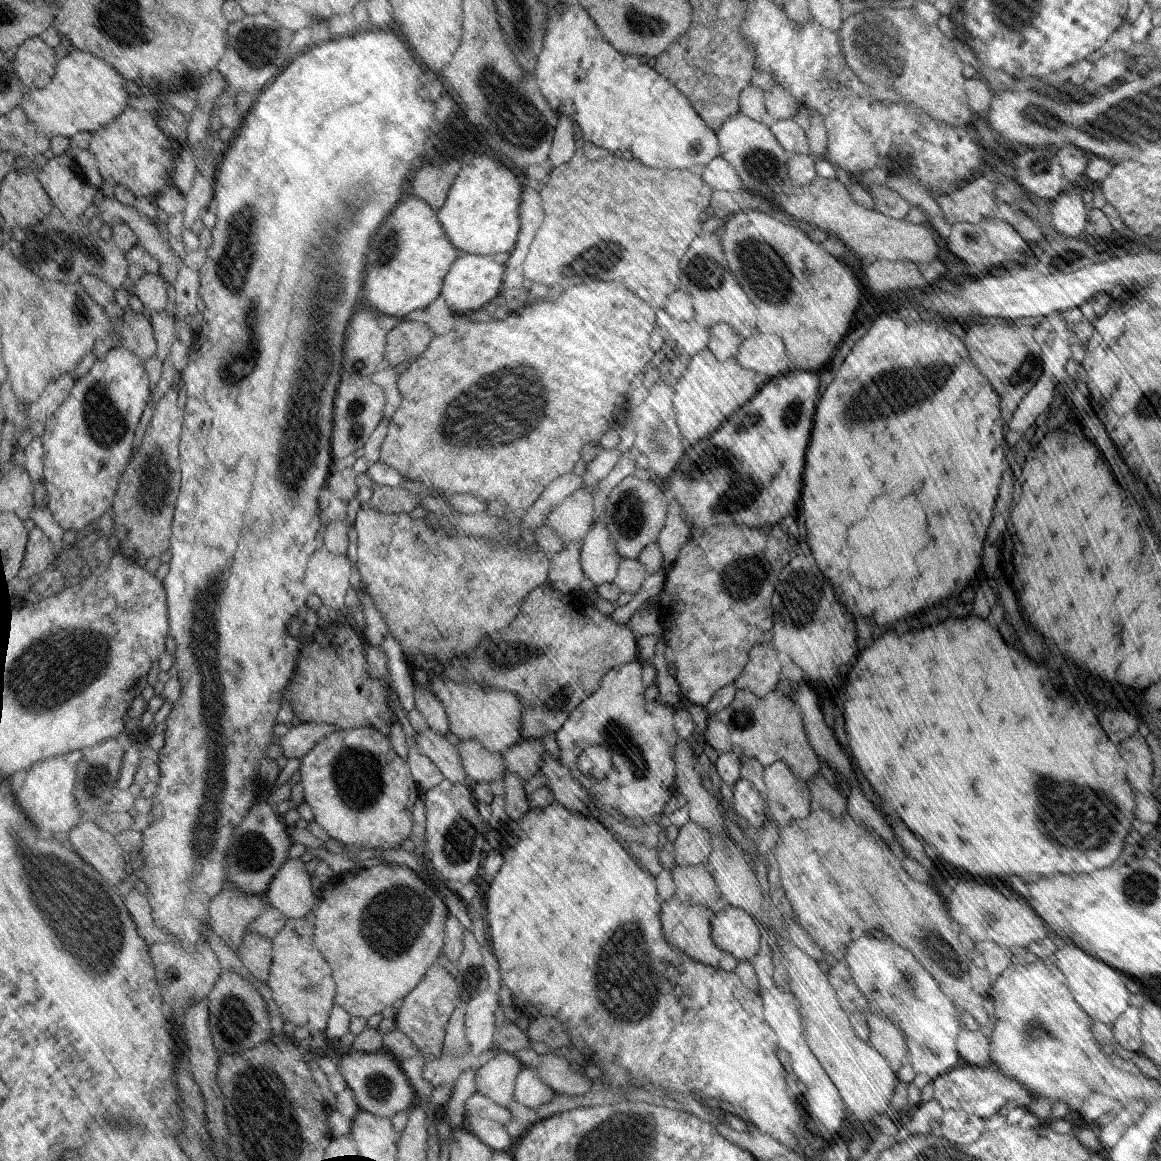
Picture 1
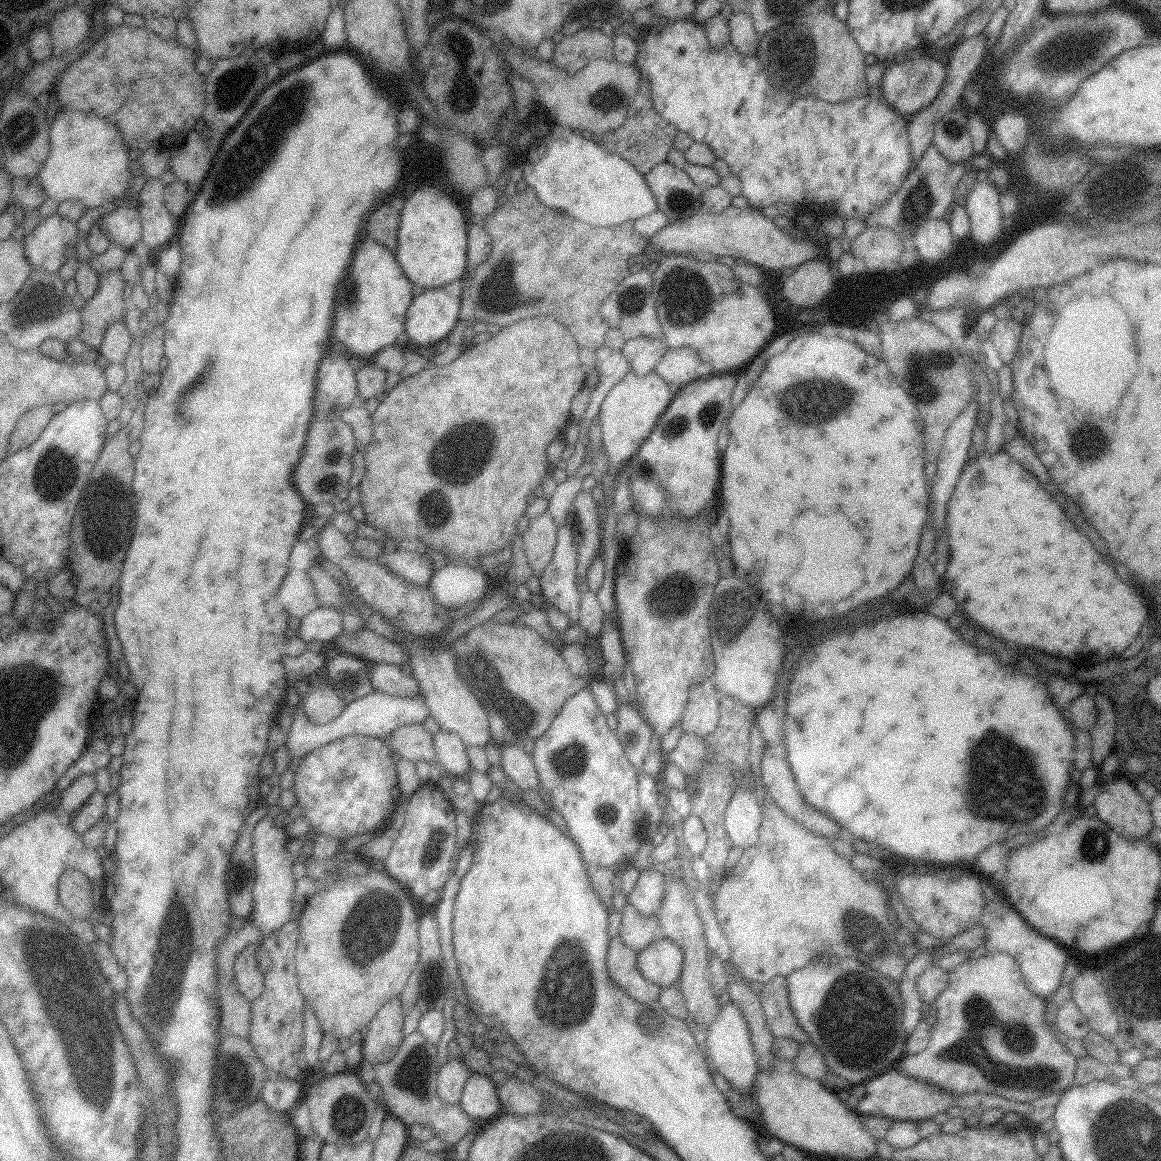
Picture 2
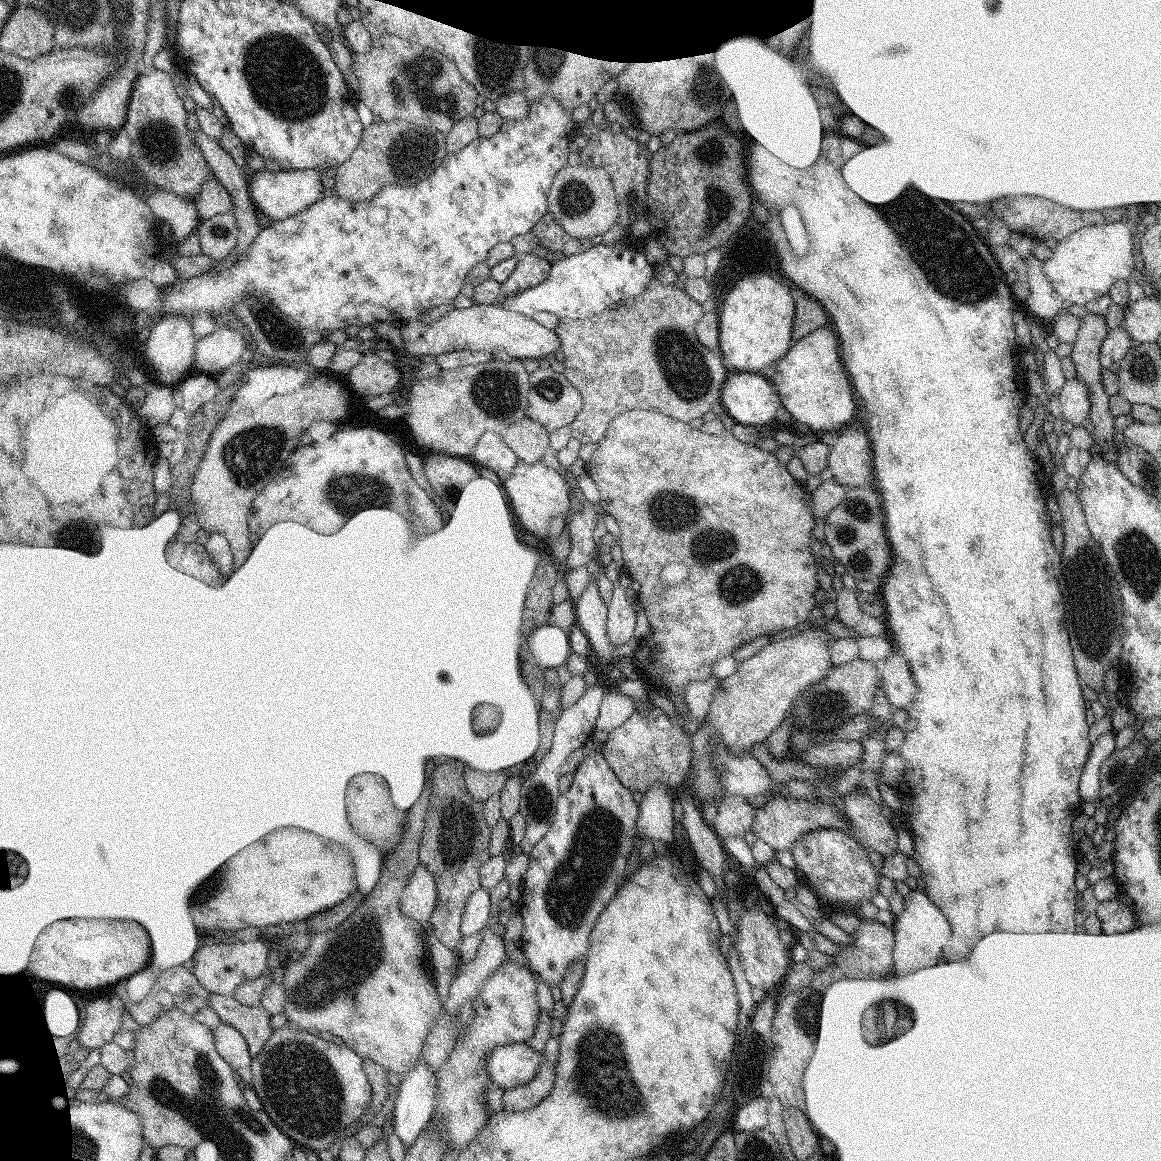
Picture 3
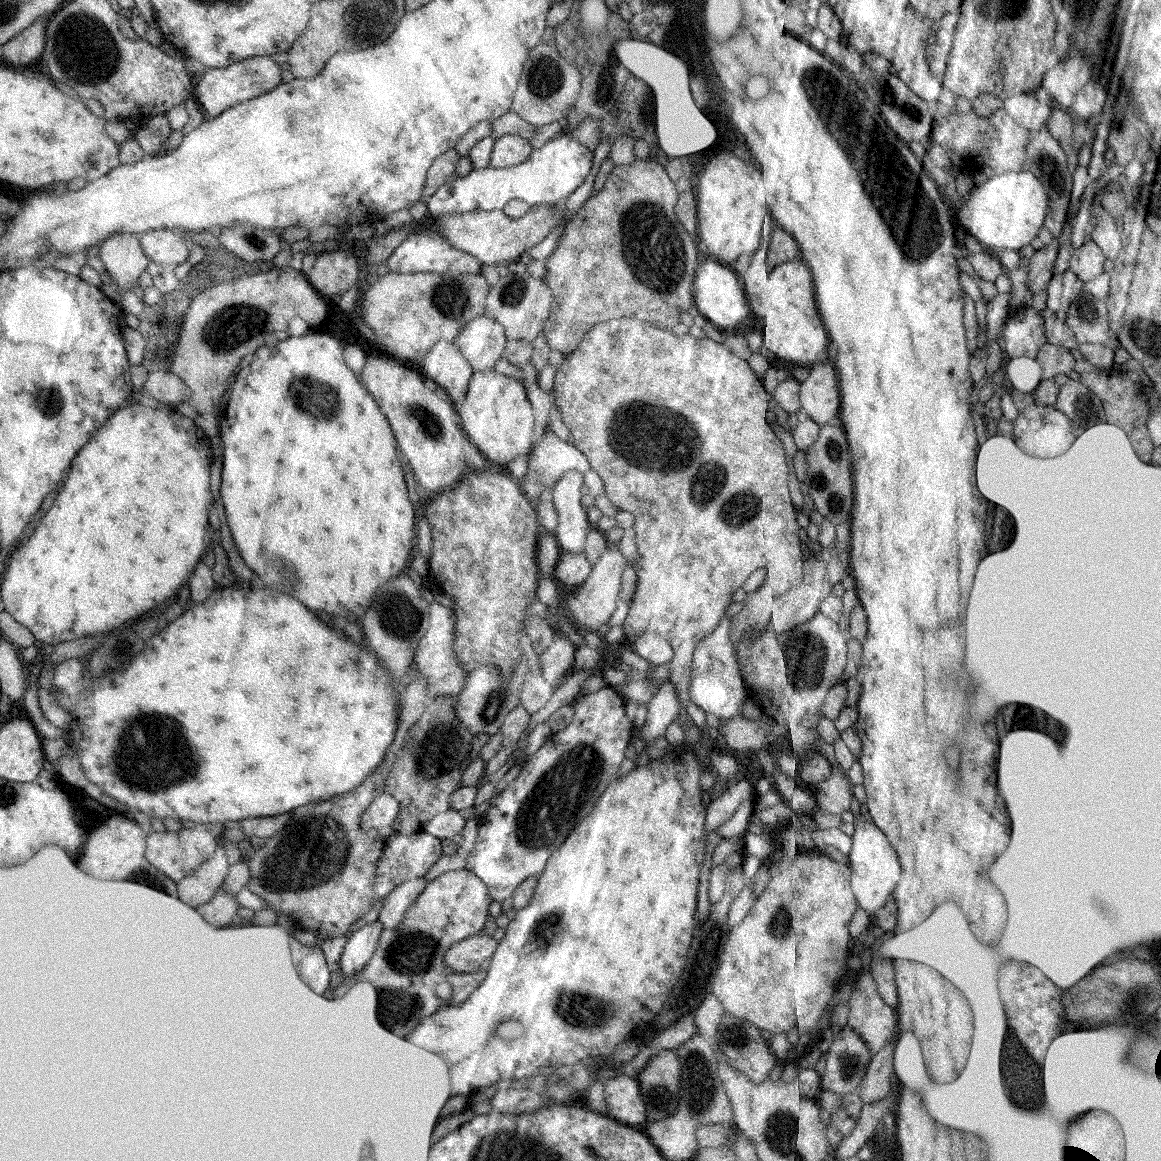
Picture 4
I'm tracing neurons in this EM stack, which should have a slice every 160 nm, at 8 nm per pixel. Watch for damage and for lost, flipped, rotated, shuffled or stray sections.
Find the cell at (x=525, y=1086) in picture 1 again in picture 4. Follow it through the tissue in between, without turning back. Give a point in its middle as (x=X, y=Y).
(x=623, y=1100)

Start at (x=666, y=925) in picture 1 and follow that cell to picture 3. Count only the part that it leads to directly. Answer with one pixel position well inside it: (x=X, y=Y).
(x=523, y=1098)

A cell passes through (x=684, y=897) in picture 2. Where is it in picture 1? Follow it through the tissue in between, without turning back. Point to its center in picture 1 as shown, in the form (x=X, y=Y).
(x=704, y=810)

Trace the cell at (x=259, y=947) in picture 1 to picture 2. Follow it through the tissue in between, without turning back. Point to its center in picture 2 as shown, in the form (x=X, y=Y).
(x=252, y=983)

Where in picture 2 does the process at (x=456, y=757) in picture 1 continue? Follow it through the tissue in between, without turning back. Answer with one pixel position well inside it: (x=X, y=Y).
(x=412, y=742)

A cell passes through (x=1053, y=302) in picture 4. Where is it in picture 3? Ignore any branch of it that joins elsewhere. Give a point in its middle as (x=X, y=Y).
(x=1116, y=342)

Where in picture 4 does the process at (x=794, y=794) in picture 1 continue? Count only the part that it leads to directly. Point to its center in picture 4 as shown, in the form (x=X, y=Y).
(x=383, y=810)

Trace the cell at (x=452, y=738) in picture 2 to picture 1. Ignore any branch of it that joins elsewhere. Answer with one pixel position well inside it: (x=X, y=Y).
(x=484, y=767)

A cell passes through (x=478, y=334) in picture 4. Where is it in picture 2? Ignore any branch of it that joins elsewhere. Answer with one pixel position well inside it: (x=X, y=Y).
(x=645, y=354)

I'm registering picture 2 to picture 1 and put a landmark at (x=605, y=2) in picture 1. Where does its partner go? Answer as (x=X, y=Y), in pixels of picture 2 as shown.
(x=533, y=63)

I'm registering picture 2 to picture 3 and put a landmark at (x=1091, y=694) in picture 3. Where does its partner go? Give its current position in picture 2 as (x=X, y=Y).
(x=123, y=585)

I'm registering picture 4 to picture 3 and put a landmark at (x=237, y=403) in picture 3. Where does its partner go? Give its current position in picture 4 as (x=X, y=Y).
(x=207, y=289)

